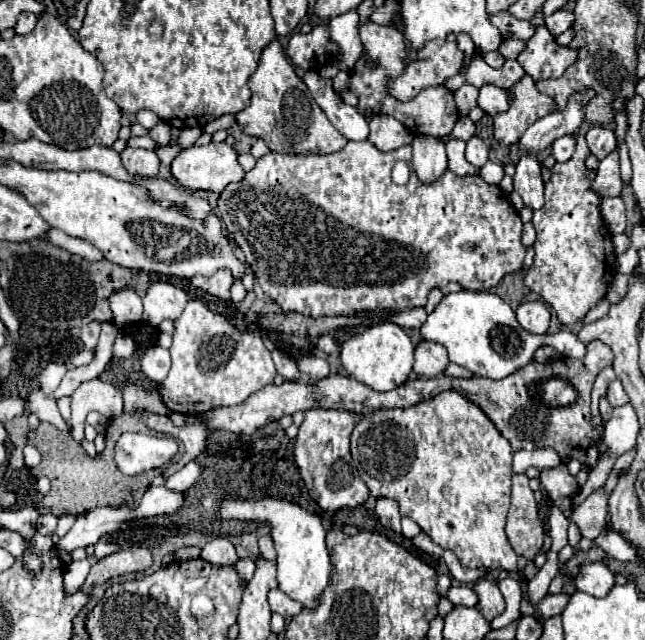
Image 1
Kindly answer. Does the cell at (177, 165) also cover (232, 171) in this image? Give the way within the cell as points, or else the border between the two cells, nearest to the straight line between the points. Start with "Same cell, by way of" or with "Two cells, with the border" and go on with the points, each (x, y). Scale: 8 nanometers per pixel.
Same cell, by way of (208, 160)

